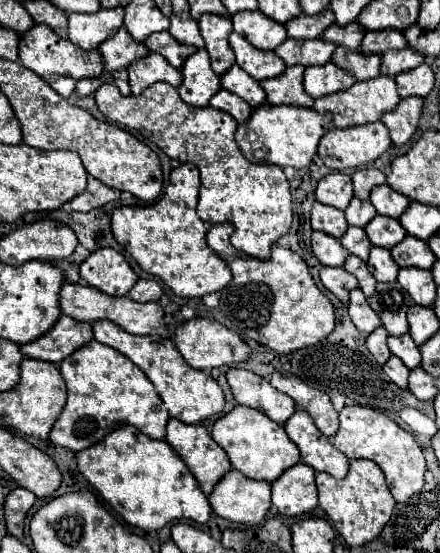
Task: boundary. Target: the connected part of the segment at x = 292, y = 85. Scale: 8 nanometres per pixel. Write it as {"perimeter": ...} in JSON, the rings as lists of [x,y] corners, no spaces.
{"perimeter":[[[296,64],[292,68],[286,68],[280,76],[260,82],[260,86],[266,92],[266,100],[270,104],[290,104],[290,106],[312,108],[314,100],[304,92],[302,76],[304,76],[304,66]]]}

